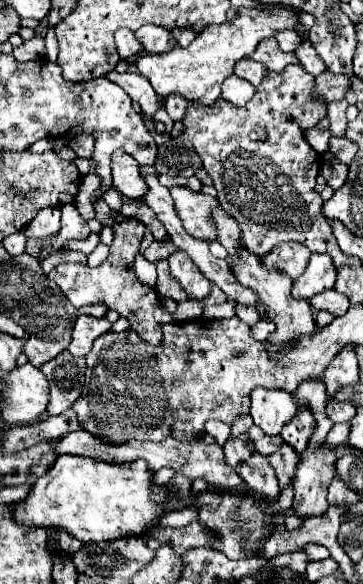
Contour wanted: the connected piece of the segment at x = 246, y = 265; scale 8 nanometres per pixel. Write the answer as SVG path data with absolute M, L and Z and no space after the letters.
M240 246L236 250L236 256L228 256L228 266L232 268L232 272L236 274L236 280L242 286L248 286L258 294L262 306L258 306L256 310L260 312L262 320L276 322L276 326L278 326L278 330L268 338L268 342L270 342L268 352L270 352L272 360L276 360L280 356L280 344L282 342L290 342L290 340L298 338L300 334L312 334L316 330L314 310L312 310L310 302L292 298L292 292L290 292L292 290L292 278L288 278L286 274L280 274L280 270L274 270L274 272L264 270L262 258L258 254L252 254L246 246Z

